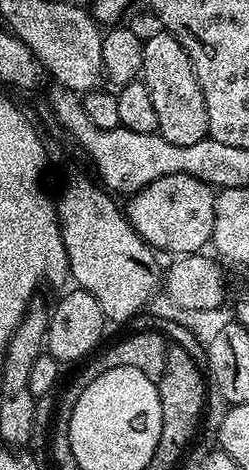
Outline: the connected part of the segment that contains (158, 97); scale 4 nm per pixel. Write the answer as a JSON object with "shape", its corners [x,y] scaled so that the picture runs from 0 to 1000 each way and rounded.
{"shape":[[[635,64],[574,89],[574,151],[566,168],[598,191],[598,209],[614,209],[614,228],[631,234],[635,283],[663,294],[663,302],[695,302],[695,311],[775,311],[775,302],[835,296],[839,243],[823,234],[823,200],[807,200],[807,183],[791,174],[791,157],[743,115],[743,102],[695,72],[663,64]]]}

